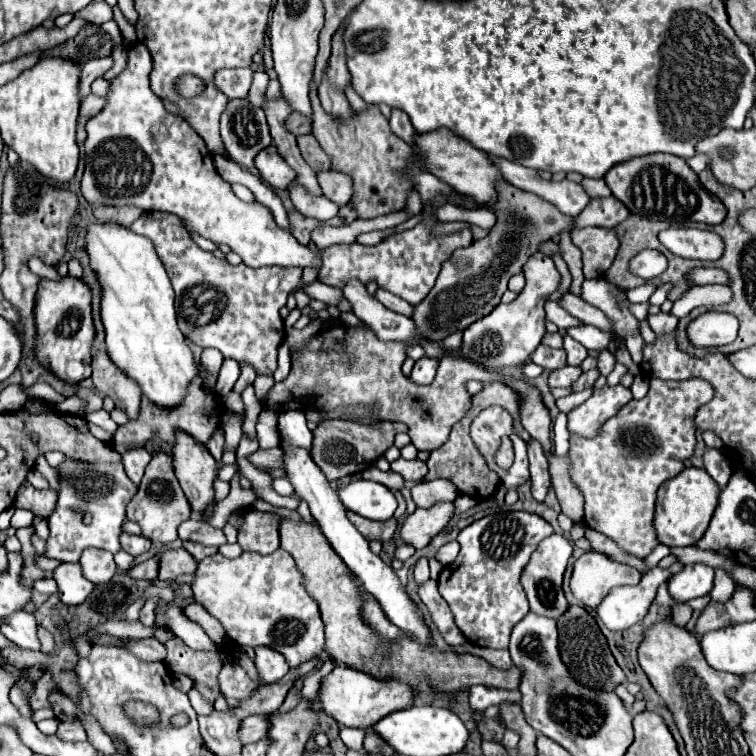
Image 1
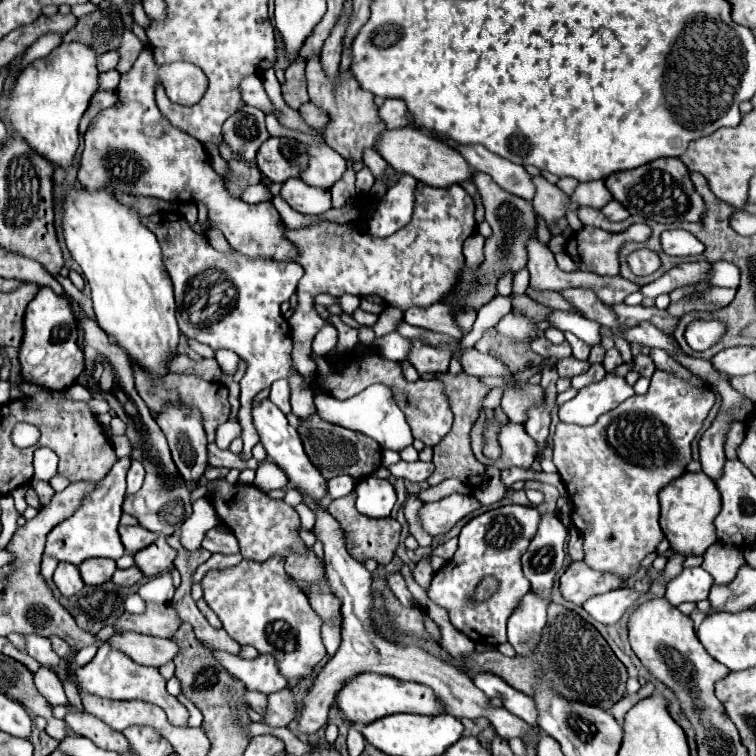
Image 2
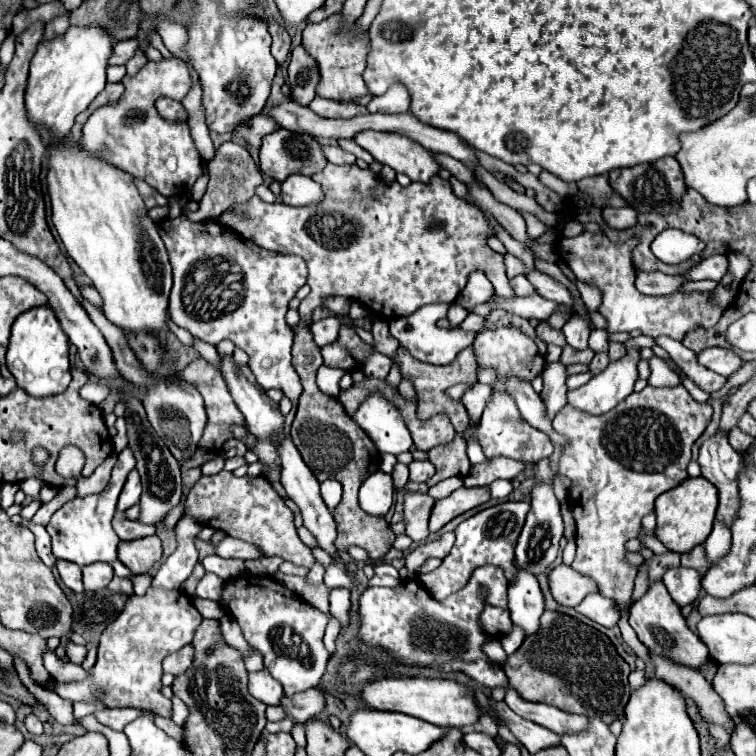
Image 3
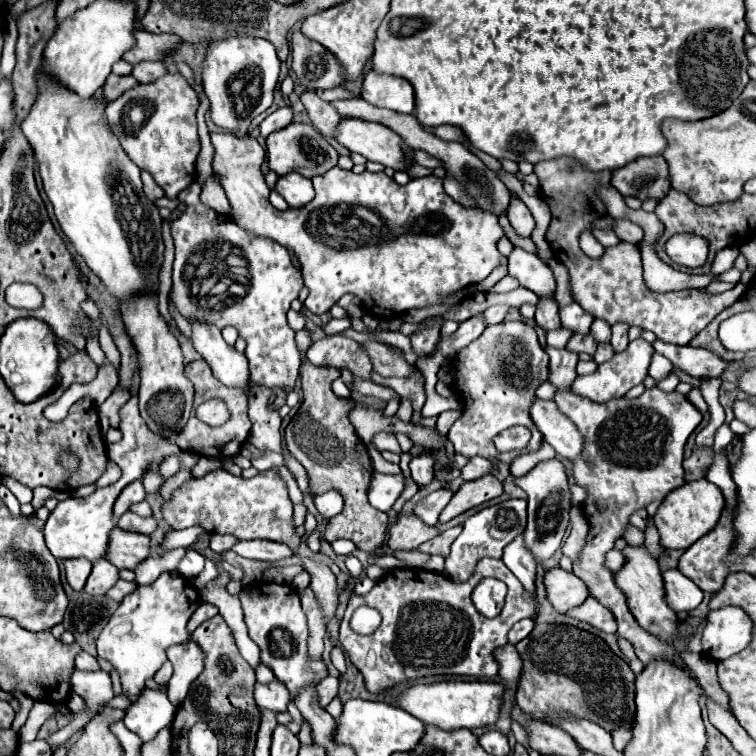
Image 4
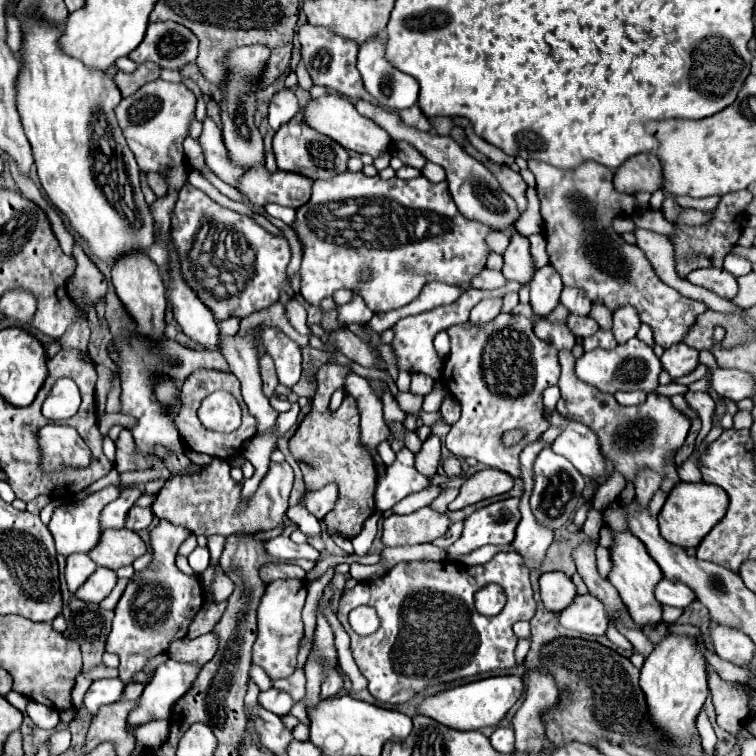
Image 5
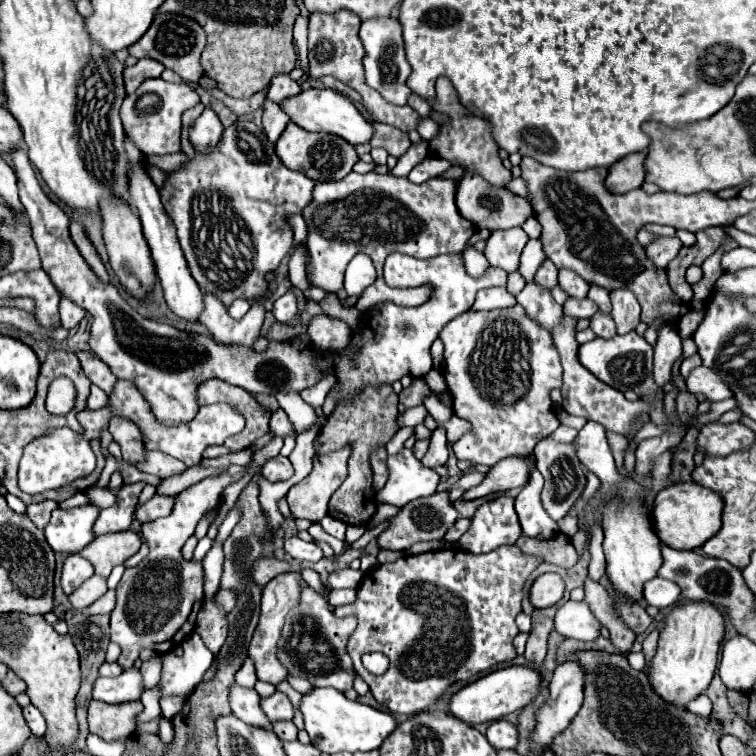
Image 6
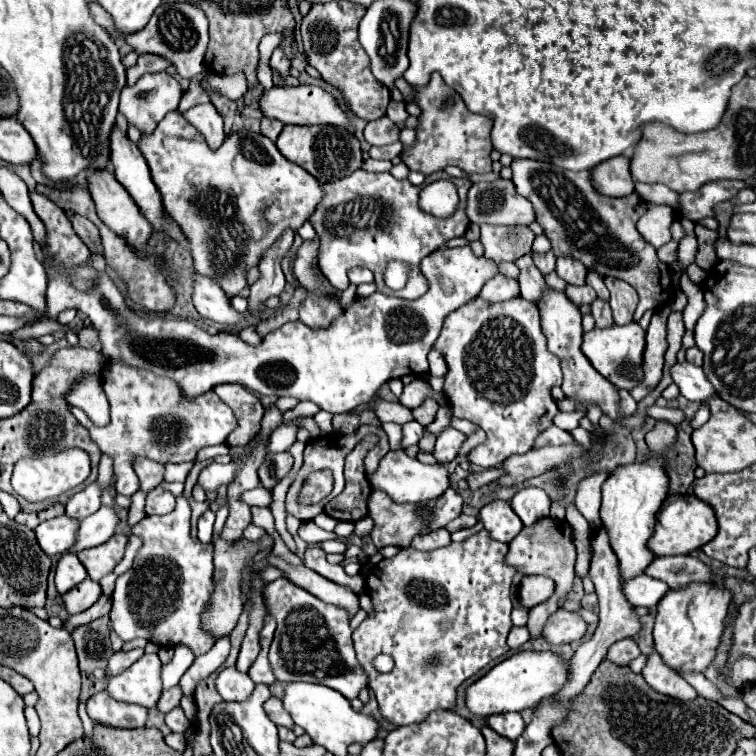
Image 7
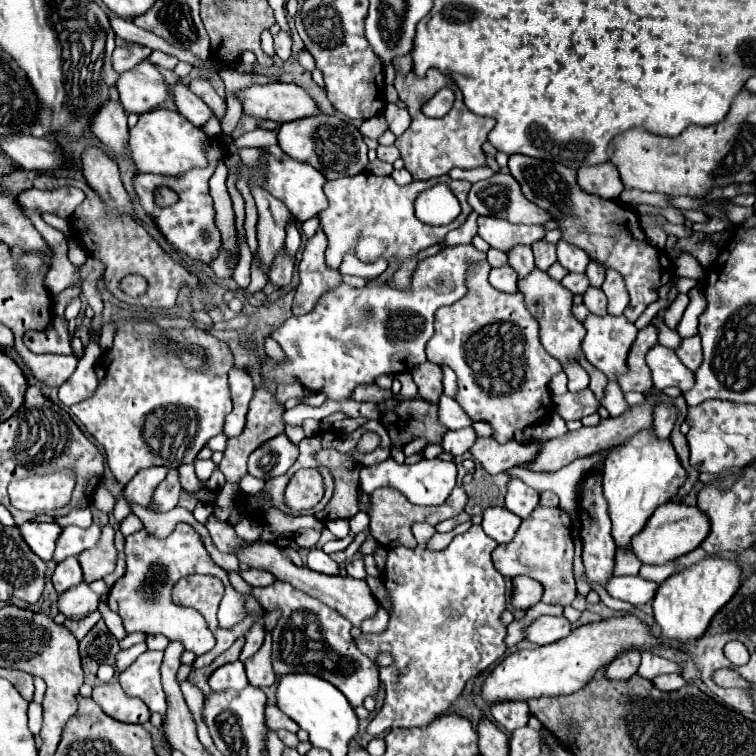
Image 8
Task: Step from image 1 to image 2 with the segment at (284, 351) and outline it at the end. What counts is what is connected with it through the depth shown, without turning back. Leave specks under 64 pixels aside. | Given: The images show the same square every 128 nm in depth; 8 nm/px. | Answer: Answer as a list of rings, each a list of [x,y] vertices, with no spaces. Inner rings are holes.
[[[287,379],[272,384],[268,397],[284,414],[291,412],[290,388]]]

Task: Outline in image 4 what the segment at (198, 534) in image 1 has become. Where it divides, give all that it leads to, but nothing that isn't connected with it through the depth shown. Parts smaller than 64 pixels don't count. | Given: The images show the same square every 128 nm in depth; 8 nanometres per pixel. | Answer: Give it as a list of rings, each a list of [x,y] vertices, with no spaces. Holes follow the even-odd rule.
[[[238,540],[230,550],[242,558],[266,560],[266,562],[278,562],[286,556],[292,556],[286,544],[270,542],[270,540]]]

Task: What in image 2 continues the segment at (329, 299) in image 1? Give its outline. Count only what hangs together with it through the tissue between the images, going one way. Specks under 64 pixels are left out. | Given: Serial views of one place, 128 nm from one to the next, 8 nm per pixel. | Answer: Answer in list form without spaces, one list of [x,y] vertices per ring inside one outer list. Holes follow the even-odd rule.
[[[345,294],[339,299],[339,306],[347,314],[352,315],[353,312],[360,307],[361,299],[357,296]]]

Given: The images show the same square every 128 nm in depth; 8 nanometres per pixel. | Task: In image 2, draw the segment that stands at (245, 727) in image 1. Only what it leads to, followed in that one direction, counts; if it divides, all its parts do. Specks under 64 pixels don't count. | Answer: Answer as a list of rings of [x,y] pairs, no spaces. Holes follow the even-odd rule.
[[[280,690],[272,696],[268,696],[266,712],[262,712],[264,724],[272,728],[288,726],[296,718],[296,704],[290,690]]]

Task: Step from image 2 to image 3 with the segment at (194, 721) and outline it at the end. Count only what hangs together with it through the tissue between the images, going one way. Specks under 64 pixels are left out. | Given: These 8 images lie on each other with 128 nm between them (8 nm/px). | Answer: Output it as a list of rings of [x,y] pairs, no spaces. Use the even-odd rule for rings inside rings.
[[[172,696],[172,704],[174,704],[174,708],[172,708],[172,720],[178,724],[178,726],[184,726],[186,724],[186,720],[188,720],[188,706],[180,700],[180,698],[176,698],[176,696]]]

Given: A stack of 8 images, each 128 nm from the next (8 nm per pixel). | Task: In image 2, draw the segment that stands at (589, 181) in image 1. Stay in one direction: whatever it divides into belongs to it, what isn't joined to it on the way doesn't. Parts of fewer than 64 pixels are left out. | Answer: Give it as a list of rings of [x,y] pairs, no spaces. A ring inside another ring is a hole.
[[[596,180],[596,182],[580,182],[572,198],[580,202],[580,206],[594,206],[600,210],[604,204],[612,200],[612,194],[604,186],[604,180]]]

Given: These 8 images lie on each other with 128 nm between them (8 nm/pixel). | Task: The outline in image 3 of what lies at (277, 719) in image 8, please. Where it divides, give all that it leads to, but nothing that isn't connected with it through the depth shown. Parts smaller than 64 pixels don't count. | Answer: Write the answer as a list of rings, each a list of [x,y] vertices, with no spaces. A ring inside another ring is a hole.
[[[266,668],[248,676],[248,692],[264,704],[280,704],[280,698],[284,694],[280,682],[274,680]]]

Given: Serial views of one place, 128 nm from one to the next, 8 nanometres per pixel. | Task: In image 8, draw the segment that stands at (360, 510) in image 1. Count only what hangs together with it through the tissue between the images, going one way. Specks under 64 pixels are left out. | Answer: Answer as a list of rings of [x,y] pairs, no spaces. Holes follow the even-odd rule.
[[[388,458],[380,464],[362,468],[360,472],[360,490],[362,490],[362,482],[364,482],[364,492],[370,494],[376,488],[394,488],[398,492],[402,492],[412,504],[420,504],[420,506],[438,506],[442,504],[448,494],[452,492],[452,488],[456,486],[456,464],[454,462],[444,462],[444,460],[420,460],[418,464],[406,466],[406,464],[398,464],[396,460]]]

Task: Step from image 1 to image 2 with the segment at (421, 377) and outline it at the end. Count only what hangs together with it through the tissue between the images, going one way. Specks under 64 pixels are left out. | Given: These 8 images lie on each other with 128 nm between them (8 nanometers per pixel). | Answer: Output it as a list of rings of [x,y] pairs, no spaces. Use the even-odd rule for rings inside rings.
[[[412,340],[412,350],[410,350],[410,362],[418,370],[418,374],[444,374],[448,372],[450,364],[450,352],[442,348],[428,346],[420,340]]]

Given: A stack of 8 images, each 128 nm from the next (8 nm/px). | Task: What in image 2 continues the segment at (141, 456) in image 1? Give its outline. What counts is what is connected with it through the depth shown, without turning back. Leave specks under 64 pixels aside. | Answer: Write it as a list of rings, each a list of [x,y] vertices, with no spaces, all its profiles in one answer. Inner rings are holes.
[[[132,460],[132,466],[128,470],[128,494],[136,494],[144,482],[144,466],[138,460]]]

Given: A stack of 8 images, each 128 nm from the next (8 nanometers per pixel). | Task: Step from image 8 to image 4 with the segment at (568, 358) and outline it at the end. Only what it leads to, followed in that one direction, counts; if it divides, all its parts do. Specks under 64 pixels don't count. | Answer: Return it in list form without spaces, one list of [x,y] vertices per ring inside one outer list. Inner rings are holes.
[[[566,388],[554,396],[554,402],[584,436],[584,450],[576,460],[572,460],[572,476],[576,484],[586,490],[582,512],[590,530],[584,548],[572,562],[574,574],[584,580],[596,600],[612,610],[618,624],[618,636],[632,642],[638,658],[644,664],[650,664],[652,660],[668,660],[688,670],[678,650],[656,640],[656,636],[638,626],[628,608],[624,592],[614,582],[614,572],[610,572],[604,564],[604,556],[614,548],[614,542],[626,534],[628,520],[634,512],[646,508],[654,500],[662,500],[670,490],[680,488],[686,482],[682,468],[684,444],[700,426],[702,412],[684,394],[662,392],[660,388],[644,390],[642,396],[632,400],[620,398],[610,400],[608,404],[590,402]]]

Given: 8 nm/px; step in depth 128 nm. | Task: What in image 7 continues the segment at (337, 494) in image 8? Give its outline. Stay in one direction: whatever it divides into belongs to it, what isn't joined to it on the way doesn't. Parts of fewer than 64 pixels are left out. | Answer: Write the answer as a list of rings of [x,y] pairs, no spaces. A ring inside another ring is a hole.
[[[366,436],[346,457],[344,465],[345,487],[340,496],[326,504],[326,514],[336,520],[358,522],[368,516],[368,496],[372,492],[366,478],[364,459],[376,443],[378,437]]]

